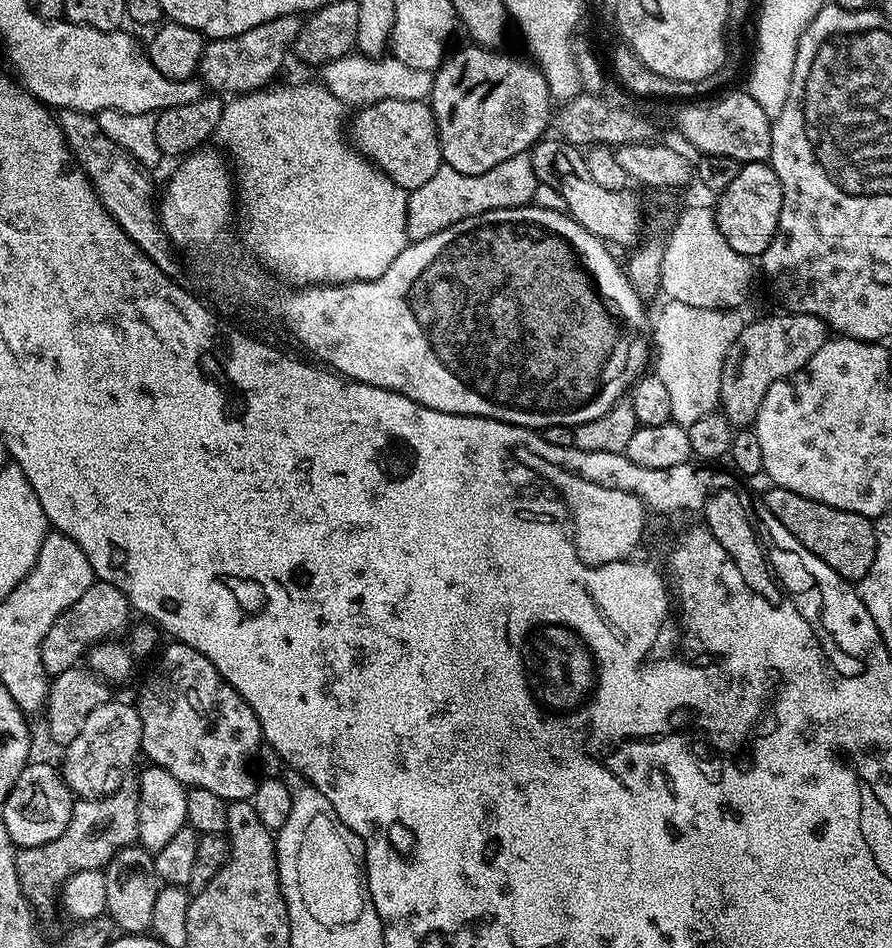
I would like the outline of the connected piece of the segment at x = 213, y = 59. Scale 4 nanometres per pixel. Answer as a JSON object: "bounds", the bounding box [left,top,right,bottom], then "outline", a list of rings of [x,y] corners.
{"bounds":[198,15,302,94],"outline":[[[299,15],[274,18],[238,34],[221,40],[208,40],[198,69],[199,79],[205,89],[216,94],[247,94],[271,85],[280,72],[284,59],[295,49],[296,39],[300,34],[302,20]]]}

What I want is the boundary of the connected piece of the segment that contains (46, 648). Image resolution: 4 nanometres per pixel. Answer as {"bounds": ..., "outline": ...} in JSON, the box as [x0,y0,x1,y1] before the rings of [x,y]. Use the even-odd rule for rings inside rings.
{"bounds":[42,580,130,677],"outline":[[[105,580],[93,582],[90,590],[86,590],[86,594],[82,594],[74,606],[54,618],[54,626],[50,626],[50,631],[42,640],[42,666],[48,671],[49,677],[77,667],[97,644],[107,641],[113,635],[111,632],[126,627],[128,612],[130,605],[122,590],[110,586],[110,582]]]}

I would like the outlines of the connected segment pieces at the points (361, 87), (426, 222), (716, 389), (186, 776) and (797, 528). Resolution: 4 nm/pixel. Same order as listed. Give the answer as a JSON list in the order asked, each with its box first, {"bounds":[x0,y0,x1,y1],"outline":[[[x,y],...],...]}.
[{"bounds":[319,54,433,106],"outline":[[[349,54],[331,60],[319,69],[319,79],[326,90],[334,94],[334,98],[343,101],[346,106],[363,106],[382,102],[383,100],[401,100],[414,102],[427,101],[432,95],[433,73],[426,70],[414,70],[414,66],[406,66],[406,62],[398,62],[395,56],[385,54],[378,56],[362,56]]]},{"bounds":[406,152,537,241],"outline":[[[528,152],[498,162],[498,166],[486,170],[486,174],[458,174],[458,170],[441,166],[434,178],[408,192],[406,234],[409,241],[430,238],[430,234],[438,234],[438,230],[446,230],[446,226],[454,226],[454,222],[462,222],[462,218],[486,214],[486,210],[522,208],[533,203],[537,187],[532,157]]]},{"bounds":[650,300,746,429],"outline":[[[668,300],[661,306],[660,313],[654,316],[654,323],[650,328],[650,340],[654,345],[654,375],[662,378],[662,383],[666,385],[670,397],[671,423],[688,429],[694,422],[698,422],[698,418],[706,418],[706,414],[719,409],[722,366],[726,362],[730,346],[734,346],[734,338],[742,334],[746,323],[745,317],[740,317],[740,314],[730,308],[706,310],[698,306],[686,306],[686,302]]]},{"bounds":[135,642,262,802],"outline":[[[168,642],[156,669],[145,678],[140,688],[140,700],[135,701],[135,706],[142,718],[140,751],[145,757],[149,756],[147,759],[151,763],[162,766],[162,770],[170,770],[180,784],[210,790],[225,802],[251,797],[257,786],[257,781],[252,780],[252,764],[254,768],[262,747],[260,723],[238,690],[234,690],[218,670],[214,670],[214,662],[210,662],[210,658],[185,644]]]},{"bounds":[763,486,876,582],"outline":[[[775,486],[769,489],[764,496],[763,511],[784,532],[794,534],[810,554],[822,558],[822,562],[844,580],[858,582],[867,574],[876,553],[876,526],[869,517],[826,506],[826,502],[814,502],[814,498],[802,498],[802,494],[794,494],[794,490]]]}]

